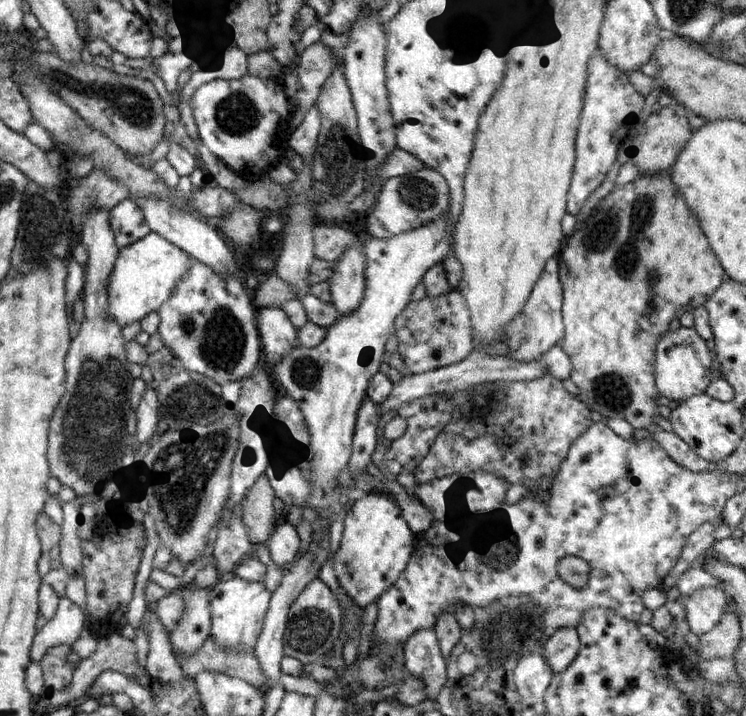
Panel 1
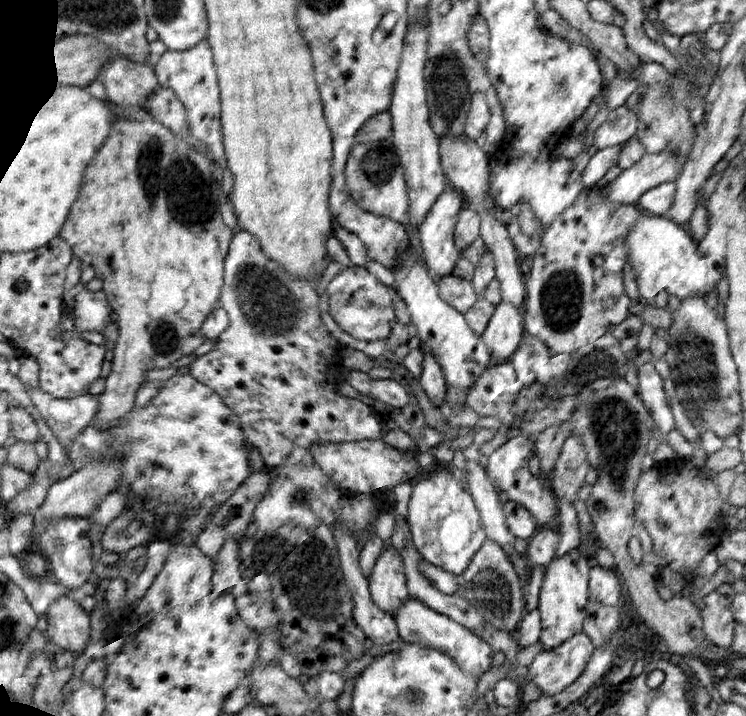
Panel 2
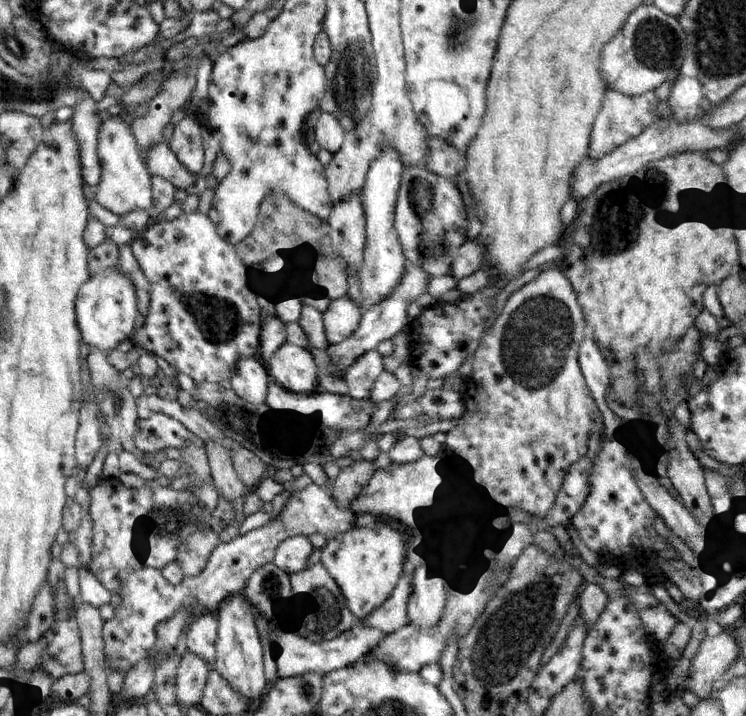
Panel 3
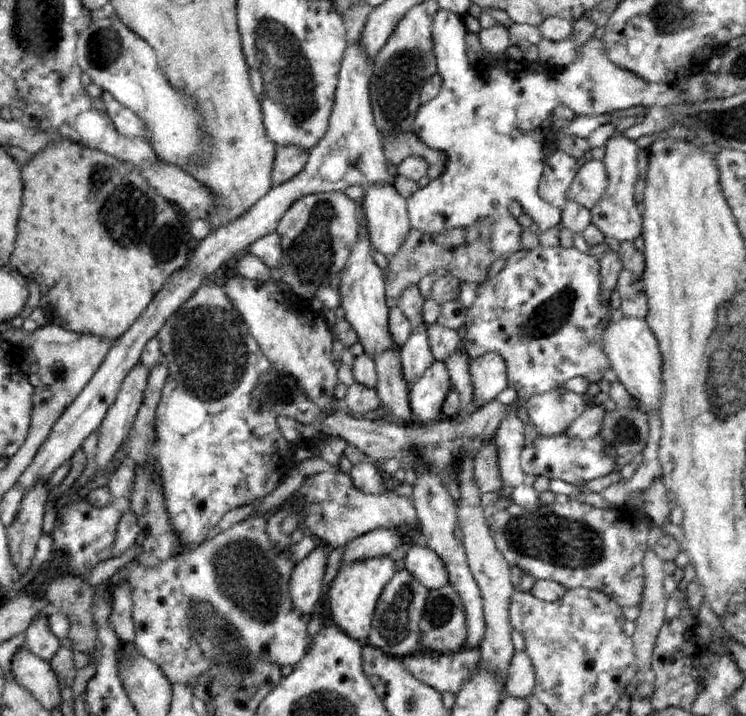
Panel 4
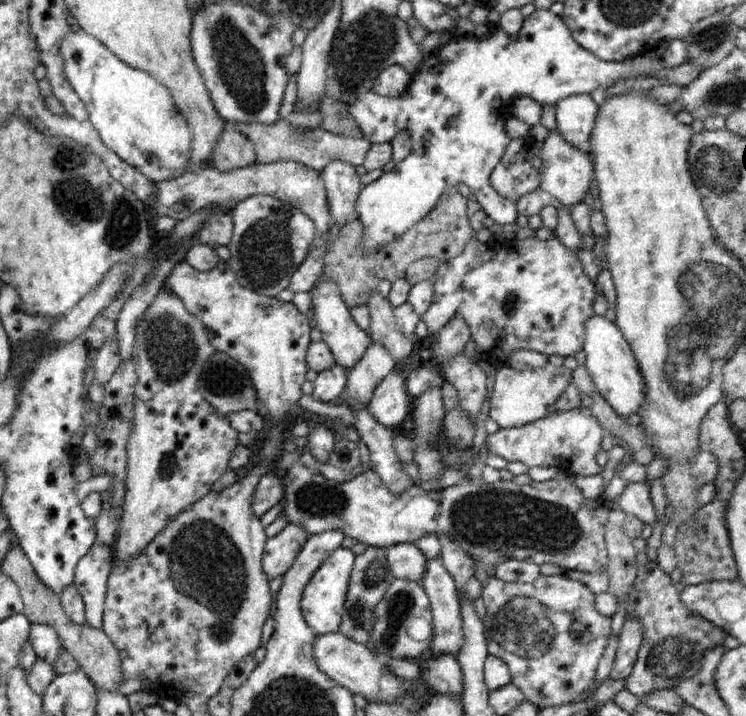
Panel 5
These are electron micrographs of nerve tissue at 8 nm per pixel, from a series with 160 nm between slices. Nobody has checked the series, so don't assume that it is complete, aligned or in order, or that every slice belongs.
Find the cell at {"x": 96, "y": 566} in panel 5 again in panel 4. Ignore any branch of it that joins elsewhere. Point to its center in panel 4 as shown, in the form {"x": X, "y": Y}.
{"x": 121, "y": 619}

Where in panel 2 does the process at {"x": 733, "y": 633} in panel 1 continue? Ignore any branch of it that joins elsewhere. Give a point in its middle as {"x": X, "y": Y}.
{"x": 66, "y": 626}

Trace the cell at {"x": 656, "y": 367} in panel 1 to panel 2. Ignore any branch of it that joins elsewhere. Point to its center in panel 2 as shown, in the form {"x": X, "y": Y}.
{"x": 93, "y": 312}

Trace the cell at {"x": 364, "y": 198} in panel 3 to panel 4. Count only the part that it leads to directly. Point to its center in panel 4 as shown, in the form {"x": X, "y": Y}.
{"x": 363, "y": 292}

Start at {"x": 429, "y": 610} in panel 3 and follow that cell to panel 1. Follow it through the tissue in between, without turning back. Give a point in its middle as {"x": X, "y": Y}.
{"x": 422, "y": 657}

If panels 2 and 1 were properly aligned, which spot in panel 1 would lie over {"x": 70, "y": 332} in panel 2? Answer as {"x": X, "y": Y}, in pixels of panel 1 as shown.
{"x": 708, "y": 381}

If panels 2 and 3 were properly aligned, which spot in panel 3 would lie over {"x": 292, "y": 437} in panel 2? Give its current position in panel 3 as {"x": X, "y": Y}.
{"x": 527, "y": 478}

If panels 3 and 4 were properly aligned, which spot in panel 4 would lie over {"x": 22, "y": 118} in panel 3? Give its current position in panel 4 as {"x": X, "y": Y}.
{"x": 722, "y": 148}

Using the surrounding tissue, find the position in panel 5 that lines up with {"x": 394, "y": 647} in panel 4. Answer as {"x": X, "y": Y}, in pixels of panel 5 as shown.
{"x": 365, "y": 635}

